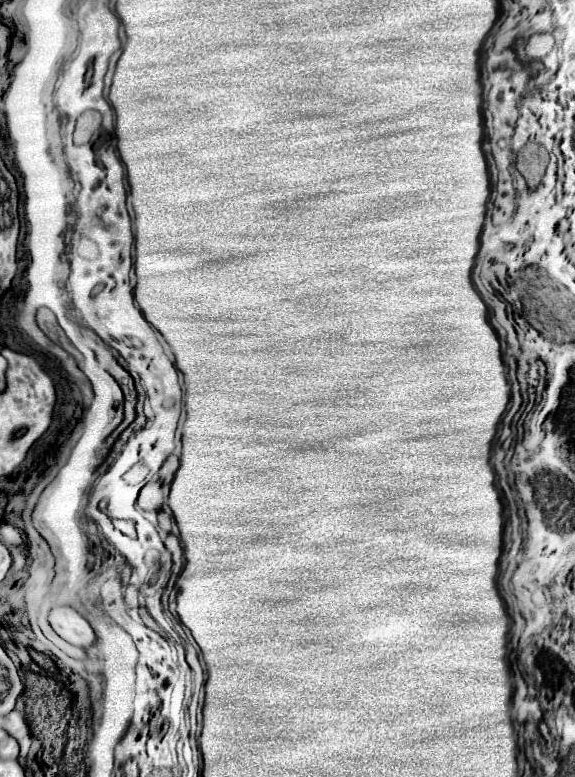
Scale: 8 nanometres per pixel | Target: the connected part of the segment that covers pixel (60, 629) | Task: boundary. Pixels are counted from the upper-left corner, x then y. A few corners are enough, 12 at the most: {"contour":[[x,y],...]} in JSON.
{"contour":[[54,606],[48,622],[74,646],[94,644],[94,630],[70,606]]}

